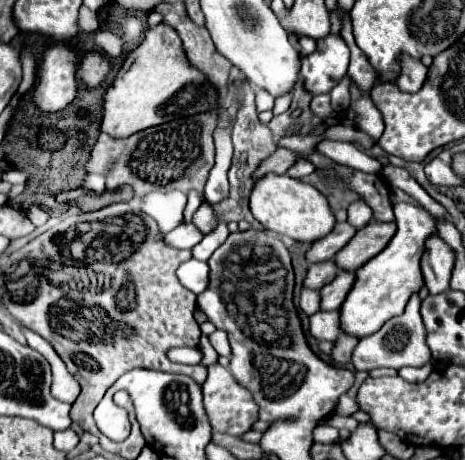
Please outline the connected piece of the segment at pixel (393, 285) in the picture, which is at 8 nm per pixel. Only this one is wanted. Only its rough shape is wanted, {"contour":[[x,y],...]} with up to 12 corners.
{"contour":[[404,168],[382,176],[422,204],[396,204],[398,230],[356,270],[340,330],[378,332],[422,286],[434,202]]}

